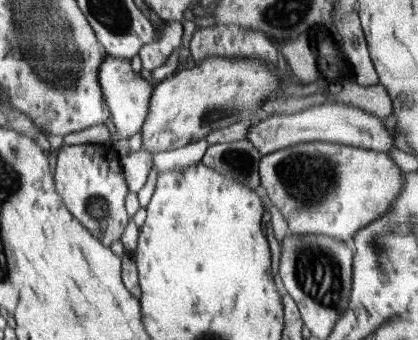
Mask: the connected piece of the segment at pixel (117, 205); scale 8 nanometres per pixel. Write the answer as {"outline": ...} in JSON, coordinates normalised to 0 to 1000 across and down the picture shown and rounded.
{"outline":[[[151,426],[139,438],[132,479],[129,532],[148,597],[251,726],[266,726],[275,706],[289,709],[311,644],[297,603],[309,562],[287,474],[270,429]]]}

